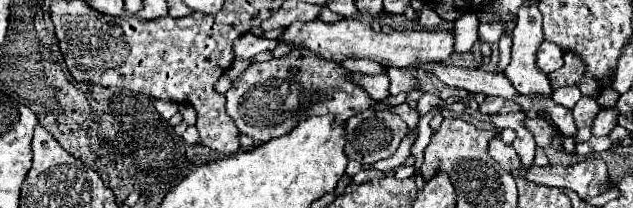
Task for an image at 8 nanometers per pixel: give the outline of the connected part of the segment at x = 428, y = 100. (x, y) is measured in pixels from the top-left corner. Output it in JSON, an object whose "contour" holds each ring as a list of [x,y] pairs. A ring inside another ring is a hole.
{"contour":[[[425,92],[417,102],[417,110],[420,114],[420,117],[422,117],[435,106],[448,106],[458,101],[459,99],[457,97],[450,97],[446,100],[443,100],[436,95],[431,95],[430,93]]]}

